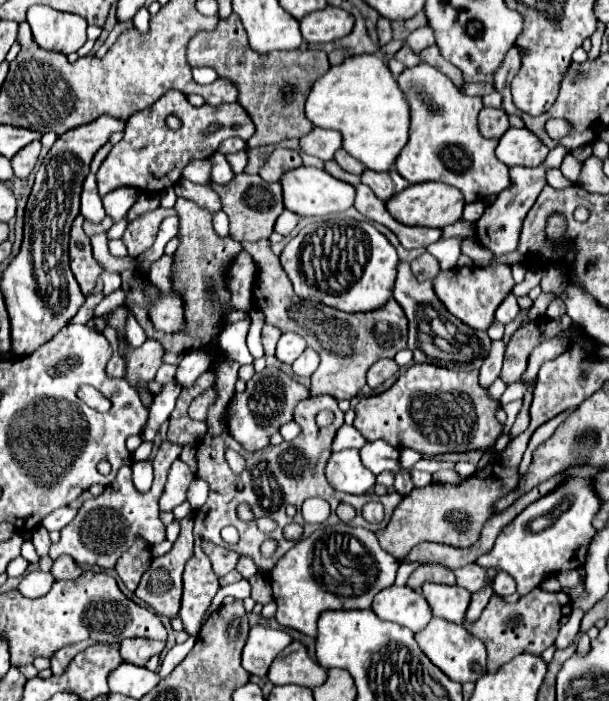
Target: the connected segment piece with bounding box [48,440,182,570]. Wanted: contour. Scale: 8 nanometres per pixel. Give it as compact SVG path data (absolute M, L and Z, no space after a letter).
M164 440L162 446L162 474L156 470L154 484L148 492L138 492L134 482L132 482L132 472L130 468L120 468L116 480L104 488L104 492L96 498L86 500L76 518L62 528L60 532L60 542L50 546L50 558L56 560L60 554L72 556L80 566L90 564L90 566L100 566L100 568L114 568L116 560L138 540L146 540L148 544L158 544L166 540L166 526L158 518L158 500L164 492L166 476L168 470L174 462L174 456L178 458L182 452L180 444L174 444L170 440Z

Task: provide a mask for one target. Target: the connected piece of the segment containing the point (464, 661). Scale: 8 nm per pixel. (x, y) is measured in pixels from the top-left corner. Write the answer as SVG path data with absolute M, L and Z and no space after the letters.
M434 618L424 630L416 632L414 638L420 650L430 658L430 662L436 664L454 682L476 682L482 674L486 674L486 648L462 624L452 624L444 618Z

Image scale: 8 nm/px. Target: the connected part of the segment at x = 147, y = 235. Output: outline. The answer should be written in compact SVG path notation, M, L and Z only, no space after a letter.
M156 208L156 210L150 210L150 212L134 218L122 236L122 240L128 248L128 254L132 258L138 258L144 250L148 250L156 240L160 222L172 214L176 214L174 208L170 208L170 210L168 208Z

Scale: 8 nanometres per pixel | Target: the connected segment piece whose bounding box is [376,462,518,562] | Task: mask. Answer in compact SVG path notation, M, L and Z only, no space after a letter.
M498 462L488 464L484 470L470 476L460 486L444 486L444 484L430 484L426 488L412 488L408 496L400 500L396 506L390 524L384 530L378 530L380 546L390 552L396 560L404 560L408 552L418 546L420 542L440 542L456 548L472 546L484 522L494 514L492 504L508 494L518 482L518 470L506 468Z

